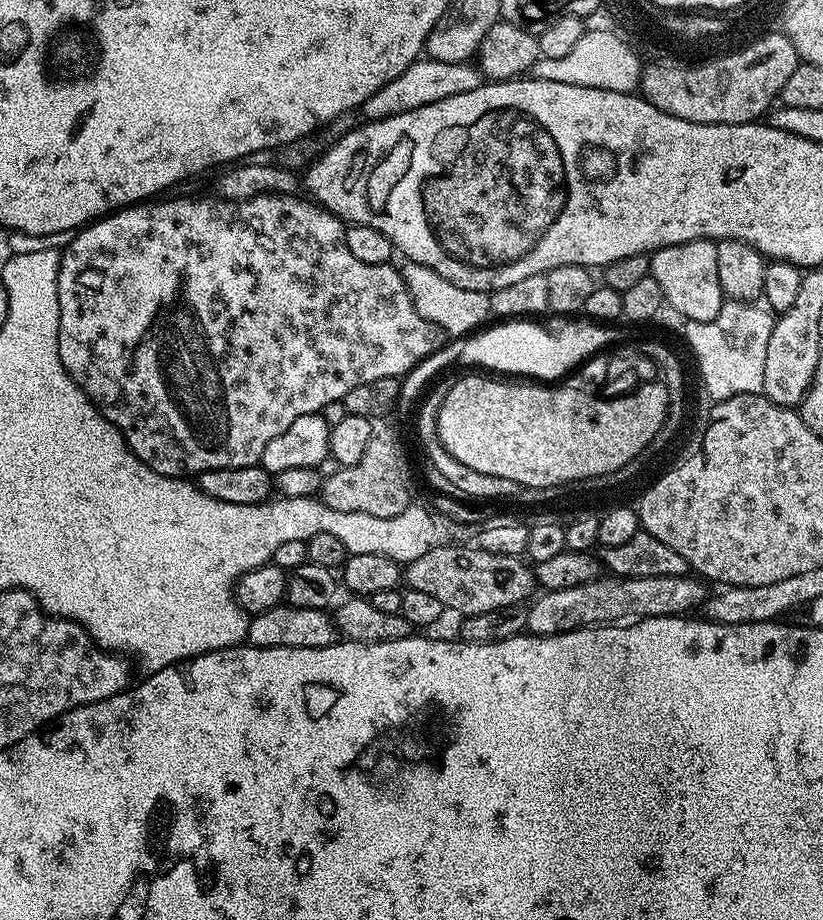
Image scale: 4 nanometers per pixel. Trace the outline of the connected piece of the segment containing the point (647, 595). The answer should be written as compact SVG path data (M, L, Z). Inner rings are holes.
M604 574L594 582L582 582L582 586L569 586L566 590L553 592L541 591L527 605L527 631L533 636L553 636L579 628L637 624L640 620L655 616L683 616L691 613L691 608L699 609L708 599L710 589L707 587L709 585L703 579L692 574L678 578L630 578Z

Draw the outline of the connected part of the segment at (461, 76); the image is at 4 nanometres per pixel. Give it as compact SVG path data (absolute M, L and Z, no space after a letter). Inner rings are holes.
M421 58L367 100L362 109L363 119L385 120L406 110L418 110L418 106L430 106L430 102L442 102L442 98L454 98L454 94L466 94L466 90L474 90L481 83L480 70L475 63L451 64Z

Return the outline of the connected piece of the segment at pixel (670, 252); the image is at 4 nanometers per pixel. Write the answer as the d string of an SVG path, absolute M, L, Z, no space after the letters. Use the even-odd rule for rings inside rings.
M695 240L682 242L678 246L666 246L651 253L648 271L662 286L665 305L673 308L685 321L710 322L718 318L726 297L722 290L722 282L718 280L717 241Z

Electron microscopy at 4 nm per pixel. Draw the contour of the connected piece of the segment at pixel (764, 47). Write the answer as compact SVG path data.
M772 36L771 39L756 44L755 48L745 50L744 55L732 56L732 59L708 64L708 67L693 69L693 72L683 72L683 69L653 69L648 76L643 77L642 84L638 88L644 99L649 100L658 110L674 118L682 118L686 122L751 124L759 121L763 117L760 115L764 111L767 113L777 103L782 86L786 86L790 74L794 74L794 70L801 62L800 56L794 54L788 40L780 39L780 36Z

